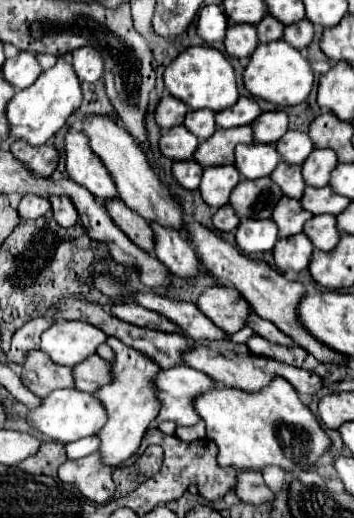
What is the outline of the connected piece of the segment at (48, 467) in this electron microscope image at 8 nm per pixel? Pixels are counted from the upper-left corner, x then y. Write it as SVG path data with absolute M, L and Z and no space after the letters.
M47 441L47 443L41 443L41 447L39 447L39 451L35 455L27 457L17 467L21 471L25 471L25 473L51 475L53 479L57 479L57 469L65 461L67 461L67 455L65 455L63 445L55 443L55 441Z

